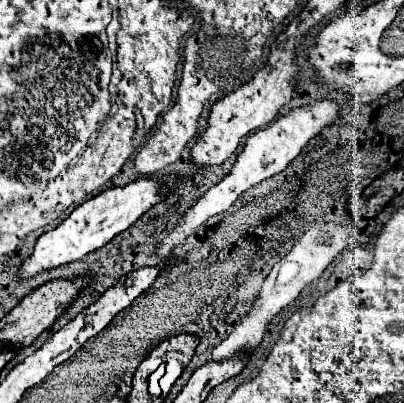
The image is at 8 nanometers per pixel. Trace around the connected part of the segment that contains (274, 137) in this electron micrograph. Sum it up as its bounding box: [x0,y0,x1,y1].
[157,99,343,257]

